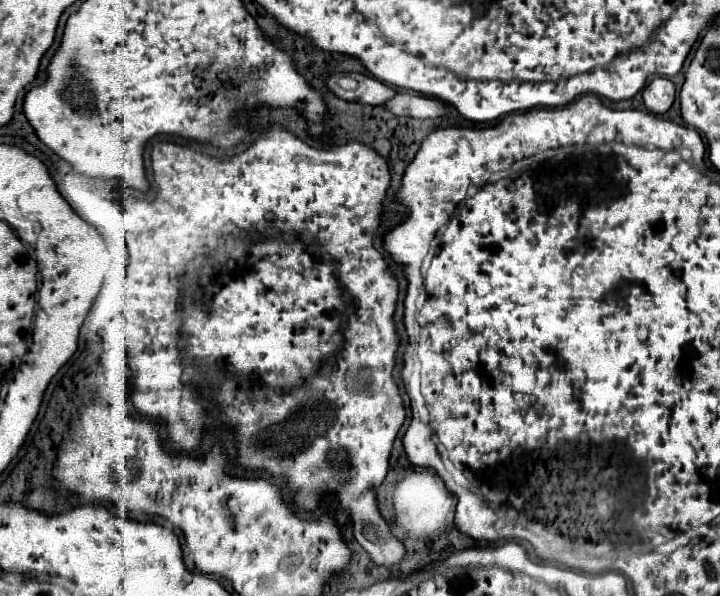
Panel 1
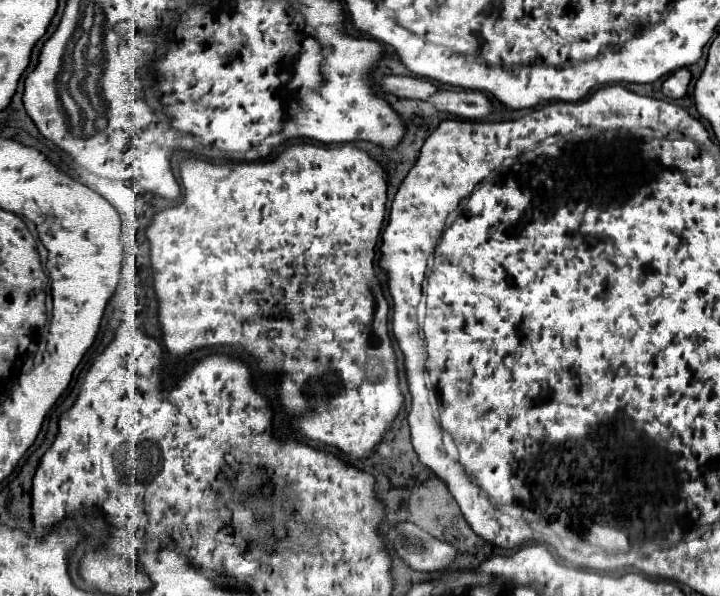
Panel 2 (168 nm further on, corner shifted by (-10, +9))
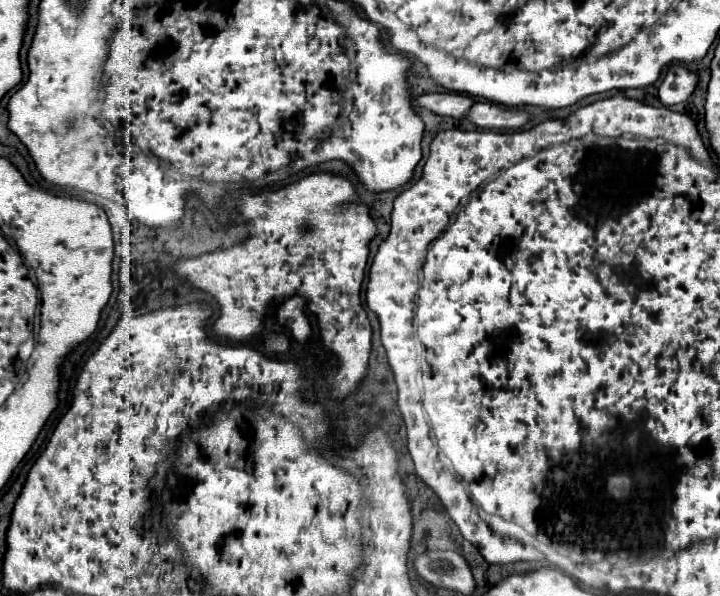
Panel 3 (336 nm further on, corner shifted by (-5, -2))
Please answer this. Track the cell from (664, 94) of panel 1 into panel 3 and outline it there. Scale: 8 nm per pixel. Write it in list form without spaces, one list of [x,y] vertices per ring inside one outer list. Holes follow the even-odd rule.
[[[683,64],[669,66],[661,86],[659,86],[659,98],[665,106],[675,106],[679,102],[685,102],[693,90],[697,88],[699,76],[691,70],[687,70]]]

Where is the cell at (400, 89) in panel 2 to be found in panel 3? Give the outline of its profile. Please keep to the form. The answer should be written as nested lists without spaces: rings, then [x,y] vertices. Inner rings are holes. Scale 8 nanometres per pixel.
[[[443,92],[443,94],[423,94],[419,96],[419,104],[435,114],[441,116],[451,116],[451,118],[467,118],[469,108],[475,104],[473,98],[465,94],[455,94],[455,92]]]

